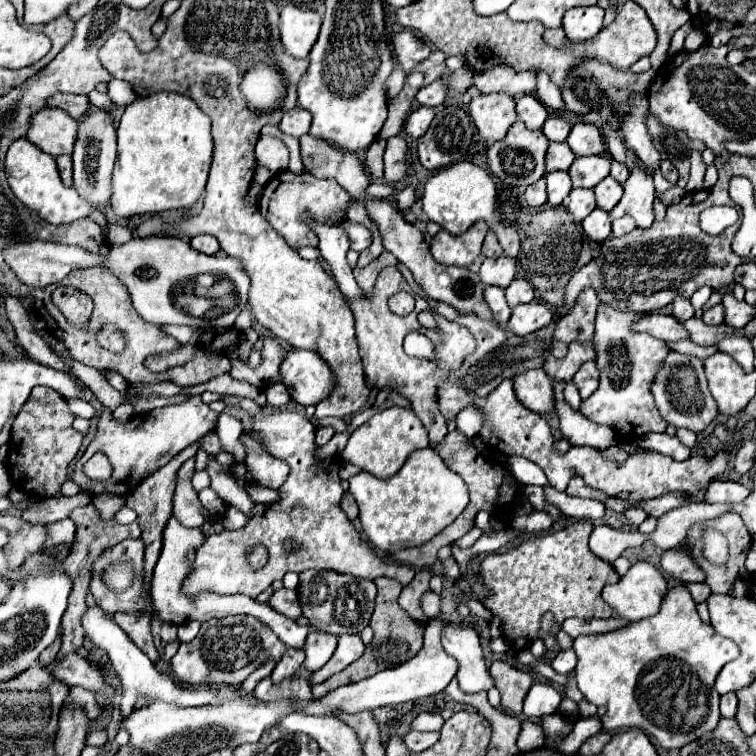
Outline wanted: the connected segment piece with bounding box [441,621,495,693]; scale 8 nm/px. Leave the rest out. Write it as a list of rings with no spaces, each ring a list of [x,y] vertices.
[[[445,621],[441,643],[459,663],[455,677],[465,693],[479,693],[495,687],[475,629],[453,629],[453,625]]]

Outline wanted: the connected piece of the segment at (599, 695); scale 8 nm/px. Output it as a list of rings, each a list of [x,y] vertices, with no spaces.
[[[677,585],[669,589],[663,597],[657,615],[629,623],[619,631],[603,635],[577,637],[573,641],[577,653],[577,687],[585,699],[597,707],[607,707],[603,715],[605,731],[625,731],[641,729],[643,733],[657,739],[665,749],[681,749],[685,743],[699,739],[705,731],[711,731],[721,719],[719,713],[719,693],[713,683],[723,665],[739,657],[739,647],[725,637],[719,637],[709,623],[703,623],[697,613],[697,603],[693,601],[687,585]]]

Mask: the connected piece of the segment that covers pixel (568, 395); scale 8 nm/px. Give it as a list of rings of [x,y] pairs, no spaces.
[[[567,383],[567,387],[565,387],[565,401],[571,405],[573,411],[579,411],[581,397],[579,397],[579,393],[577,393],[577,389],[575,389],[573,383]]]

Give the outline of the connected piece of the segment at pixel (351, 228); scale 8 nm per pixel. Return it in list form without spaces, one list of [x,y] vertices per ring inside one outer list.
[[[339,213],[339,219],[337,219],[337,225],[343,227],[347,233],[349,233],[349,241],[351,241],[351,249],[355,251],[363,251],[371,245],[371,231],[363,225],[353,225],[349,221],[343,221],[345,219],[345,213]]]

